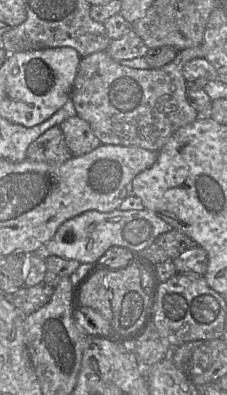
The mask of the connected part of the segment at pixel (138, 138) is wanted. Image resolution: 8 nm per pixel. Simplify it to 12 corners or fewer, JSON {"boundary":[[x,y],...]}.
{"boundary":[[81,58],[76,114],[101,144],[159,151],[200,118],[182,70]]}

